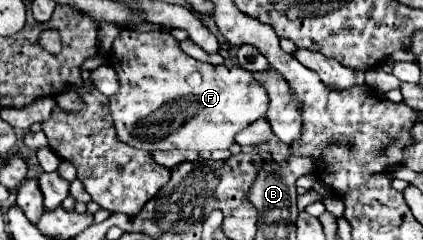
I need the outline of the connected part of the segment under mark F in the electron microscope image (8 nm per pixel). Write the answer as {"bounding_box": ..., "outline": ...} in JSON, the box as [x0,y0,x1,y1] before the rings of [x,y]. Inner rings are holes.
{"bounding_box":[106,30,268,152],"outline":[[[122,30],[112,44],[112,52],[106,60],[118,76],[118,92],[108,100],[112,124],[120,142],[154,152],[154,150],[228,150],[234,144],[236,132],[244,130],[254,120],[262,118],[268,110],[268,96],[264,88],[252,78],[252,72],[240,68],[238,64],[212,66],[186,56],[178,40],[168,32],[134,32]]]}

